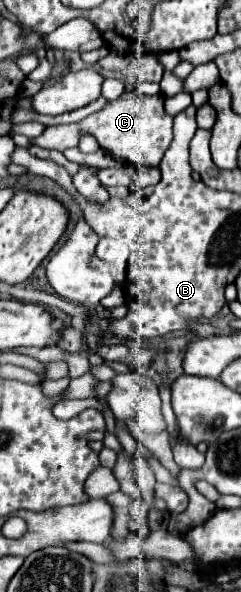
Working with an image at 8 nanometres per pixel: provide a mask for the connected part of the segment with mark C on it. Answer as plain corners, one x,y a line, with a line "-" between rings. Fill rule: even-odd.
138,89
126,91
116,101
108,103
102,111
86,117
80,123
72,125
54,125
46,129
40,137
32,139
34,145
42,149
56,149
64,151
68,147
76,147
80,135
92,133
100,147
110,151
112,155
124,159
124,162
133,166
158,167
160,159
164,157
166,149
170,147
172,135
172,117
164,111
164,95
142,95

